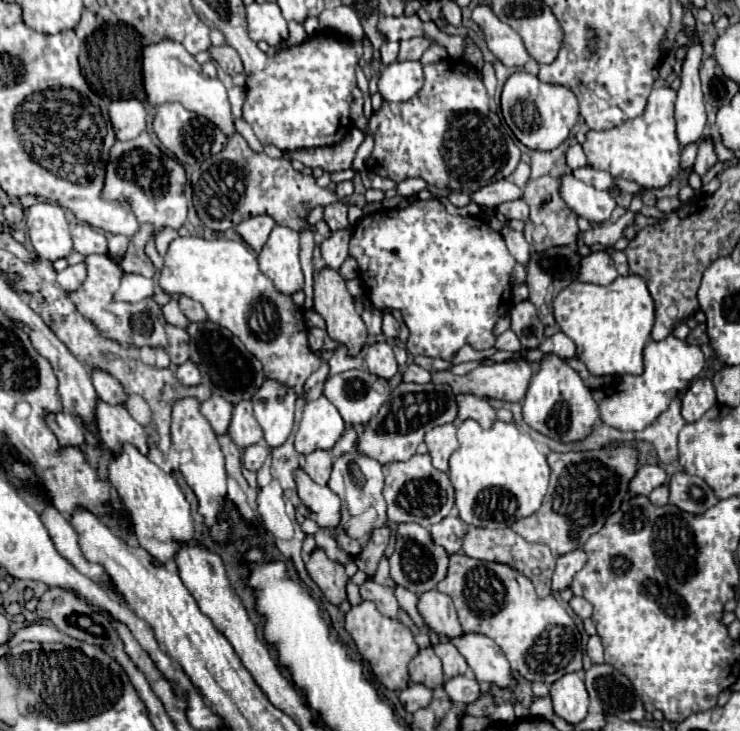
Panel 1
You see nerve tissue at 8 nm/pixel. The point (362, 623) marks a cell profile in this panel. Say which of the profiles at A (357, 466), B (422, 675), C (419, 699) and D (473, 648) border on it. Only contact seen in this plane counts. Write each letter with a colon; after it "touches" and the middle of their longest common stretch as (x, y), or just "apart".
A: apart
B: touches (408, 665)
C: touches (404, 687)
D: apart

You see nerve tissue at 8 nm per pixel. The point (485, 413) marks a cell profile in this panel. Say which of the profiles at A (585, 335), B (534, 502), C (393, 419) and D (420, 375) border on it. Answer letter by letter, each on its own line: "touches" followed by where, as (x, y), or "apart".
A: apart
B: touches (478, 423)
C: touches (456, 408)
D: apart

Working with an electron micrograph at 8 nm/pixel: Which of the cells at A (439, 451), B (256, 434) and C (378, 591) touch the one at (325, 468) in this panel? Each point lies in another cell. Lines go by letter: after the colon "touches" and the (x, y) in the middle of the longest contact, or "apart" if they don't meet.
A: apart
B: apart
C: apart

